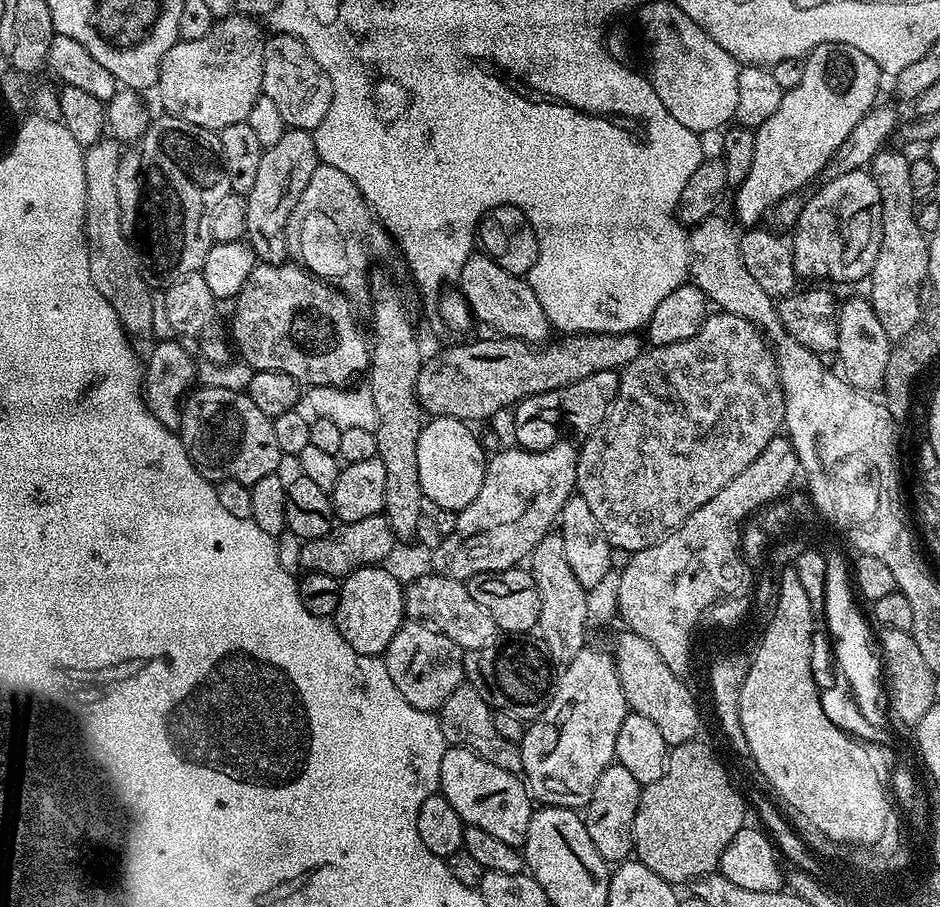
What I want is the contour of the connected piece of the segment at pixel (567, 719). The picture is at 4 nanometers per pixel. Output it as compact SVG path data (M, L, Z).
M586 646L563 668L564 673L555 677L554 691L548 697L548 705L527 725L524 739L519 741L524 767L522 779L537 805L583 810L588 807L590 794L594 794L594 782L598 782L598 774L602 774L602 770L615 761L614 742L618 726L628 717L630 709L611 651L603 652L600 648Z

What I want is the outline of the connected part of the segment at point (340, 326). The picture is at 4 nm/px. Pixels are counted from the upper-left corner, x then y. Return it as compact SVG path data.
M296 262L282 264L257 263L256 269L246 278L246 286L234 298L236 309L232 312L232 336L240 356L257 372L274 370L290 374L301 385L347 385L370 364L370 340L364 337L356 312L352 309L349 293L313 275Z

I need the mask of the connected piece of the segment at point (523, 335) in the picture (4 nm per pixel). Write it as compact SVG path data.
M473 254L464 263L464 269L458 278L459 284L459 289L467 299L477 321L480 319L493 324L500 331L497 333L508 338L519 338L529 342L544 342L549 339L548 315L523 275L507 272L487 254Z

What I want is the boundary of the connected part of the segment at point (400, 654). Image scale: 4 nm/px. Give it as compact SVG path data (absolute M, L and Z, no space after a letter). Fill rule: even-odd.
M409 619L396 631L382 659L402 698L406 698L406 702L418 710L435 713L446 698L450 698L450 694L465 683L464 653L465 649L446 638L446 634L436 631L429 624Z

